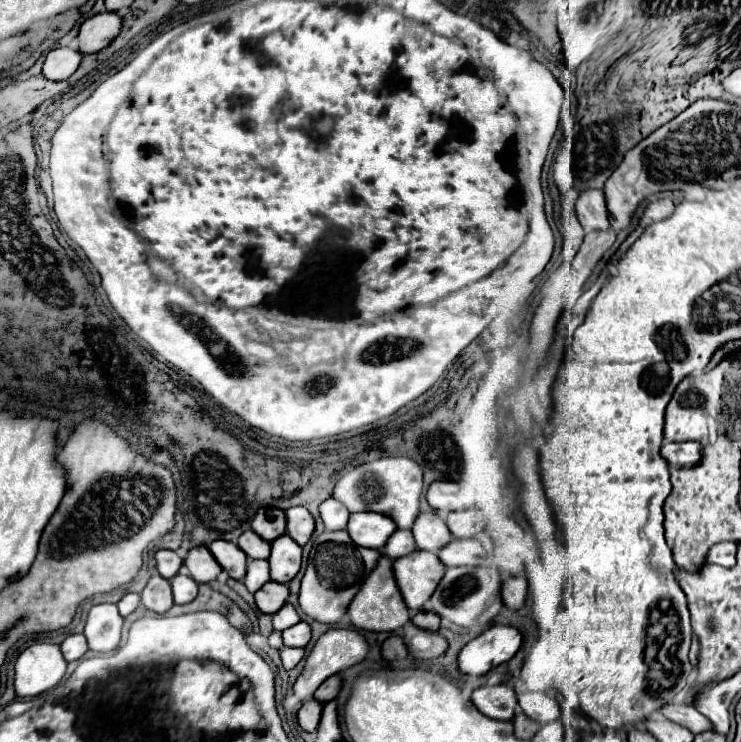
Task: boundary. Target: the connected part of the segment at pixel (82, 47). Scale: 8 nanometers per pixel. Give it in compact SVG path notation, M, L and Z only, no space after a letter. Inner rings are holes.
M117 12L95 14L79 26L77 50L81 54L95 54L107 48L119 32L121 32L121 16Z

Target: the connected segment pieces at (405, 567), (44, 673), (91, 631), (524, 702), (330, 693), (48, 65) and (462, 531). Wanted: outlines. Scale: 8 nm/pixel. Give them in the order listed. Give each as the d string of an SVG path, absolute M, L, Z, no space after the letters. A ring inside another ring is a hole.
M415 550L409 556L395 560L393 570L405 604L411 610L423 608L445 574L445 566L437 558L437 554L423 550Z
M37 642L25 648L15 662L15 692L19 698L37 696L57 686L67 662L57 644Z
M97 604L87 614L85 638L89 642L89 650L93 652L111 652L119 646L121 640L123 618L117 612L115 604Z
M527 692L519 696L519 708L525 716L535 720L537 724L547 724L559 718L559 704L557 700L549 698L543 692Z
M331 676L331 678L327 678L327 680L315 690L313 698L325 704L325 702L333 700L333 698L339 694L339 688L341 688L341 680L339 680L339 676Z
M57 48L57 50L51 50L45 58L45 64L43 64L43 76L47 80L67 80L77 68L79 68L79 62L81 62L81 54L73 48Z
M481 510L451 512L451 514L447 514L445 524L455 538L471 538L471 536L483 532L483 528L485 528Z

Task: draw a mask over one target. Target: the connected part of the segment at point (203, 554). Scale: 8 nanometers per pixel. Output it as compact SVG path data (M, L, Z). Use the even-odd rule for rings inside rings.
M195 546L185 558L185 568L193 578L217 578L221 566L205 546Z

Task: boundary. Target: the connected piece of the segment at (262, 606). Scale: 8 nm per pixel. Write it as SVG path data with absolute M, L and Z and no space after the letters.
M267 582L255 592L255 604L263 614L273 614L287 602L287 596L289 596L287 584Z

